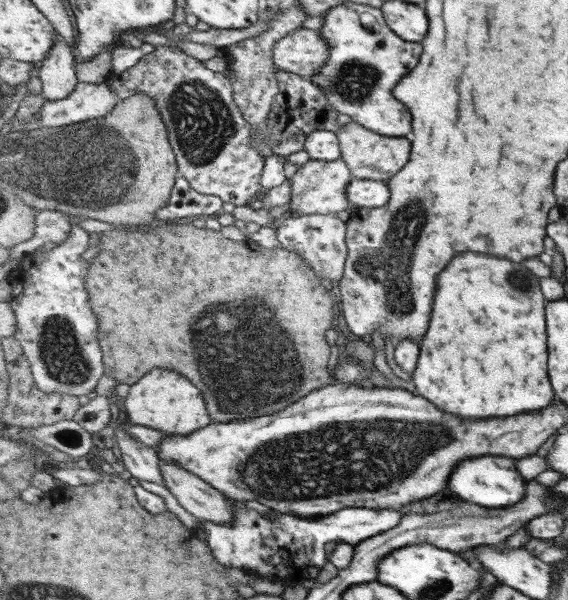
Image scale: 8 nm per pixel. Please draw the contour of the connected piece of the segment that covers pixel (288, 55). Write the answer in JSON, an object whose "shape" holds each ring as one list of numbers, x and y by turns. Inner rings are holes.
{"shape":[[299,29,275,46,278,71,288,71,305,77,313,77,331,59,331,45,320,31]]}

